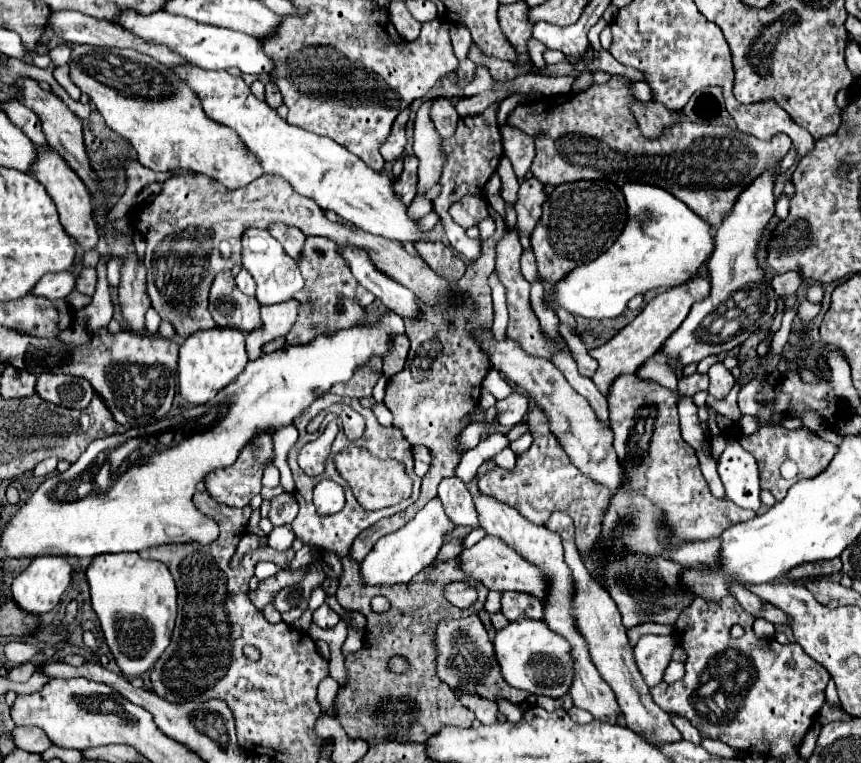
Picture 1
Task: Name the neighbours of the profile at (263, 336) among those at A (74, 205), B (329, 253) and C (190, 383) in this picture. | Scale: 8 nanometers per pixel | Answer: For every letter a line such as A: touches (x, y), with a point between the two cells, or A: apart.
A: apart
B: touches (296, 315)
C: touches (245, 347)

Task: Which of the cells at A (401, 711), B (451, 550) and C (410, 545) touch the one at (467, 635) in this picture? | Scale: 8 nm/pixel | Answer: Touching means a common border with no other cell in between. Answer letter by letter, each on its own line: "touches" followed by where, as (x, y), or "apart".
A: touches (436, 655)
B: apart
C: apart

